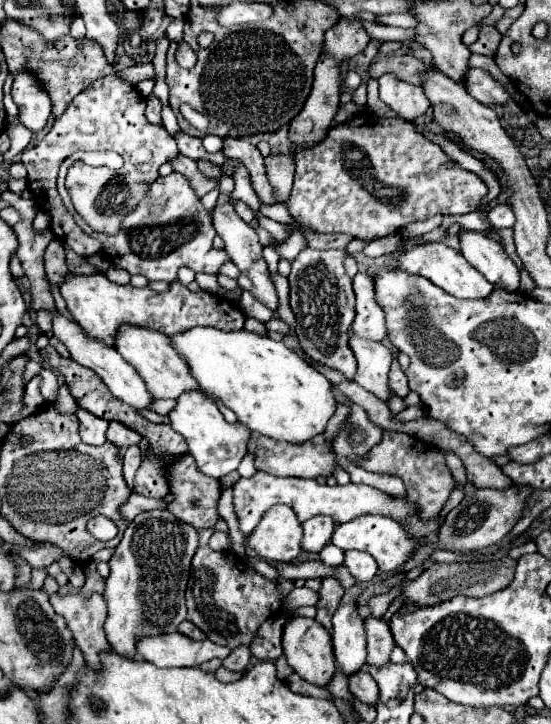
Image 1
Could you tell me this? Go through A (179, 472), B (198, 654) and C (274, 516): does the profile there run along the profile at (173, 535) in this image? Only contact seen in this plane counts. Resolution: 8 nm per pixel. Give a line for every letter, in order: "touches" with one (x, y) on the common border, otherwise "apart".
A: touches (182, 520)
B: touches (150, 636)
C: apart

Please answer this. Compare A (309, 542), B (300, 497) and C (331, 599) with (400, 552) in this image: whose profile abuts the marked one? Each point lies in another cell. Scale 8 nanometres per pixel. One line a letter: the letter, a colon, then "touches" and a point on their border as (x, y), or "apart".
A: touches (332, 535)
B: touches (380, 515)
C: apart

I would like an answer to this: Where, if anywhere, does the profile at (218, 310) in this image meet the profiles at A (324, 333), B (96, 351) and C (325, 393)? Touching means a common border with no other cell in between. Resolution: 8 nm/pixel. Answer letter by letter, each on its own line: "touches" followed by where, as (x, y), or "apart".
A: apart
B: touches (92, 338)
C: touches (207, 326)

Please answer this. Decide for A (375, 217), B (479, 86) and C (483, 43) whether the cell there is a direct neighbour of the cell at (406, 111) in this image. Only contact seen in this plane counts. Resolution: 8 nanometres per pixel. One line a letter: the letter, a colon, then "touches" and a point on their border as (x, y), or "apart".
A: touches (404, 120)
B: apart
C: apart

